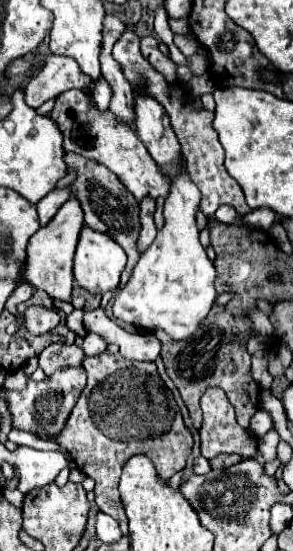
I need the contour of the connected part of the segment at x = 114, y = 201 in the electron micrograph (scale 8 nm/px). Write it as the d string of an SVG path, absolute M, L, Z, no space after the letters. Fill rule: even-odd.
M67 154L67 166L69 170L75 168L77 170L77 178L73 182L73 190L71 194L79 198L81 208L85 212L85 226L89 226L95 232L107 234L109 238L113 238L127 254L127 266L123 270L125 282L133 270L133 266L137 264L139 258L139 250L137 250L137 238L141 232L141 220L139 220L139 204L137 198L133 194L129 194L129 190L125 190L125 186L121 184L121 180L107 170L105 166L97 164L97 162L87 162L87 158L79 158L77 154Z

